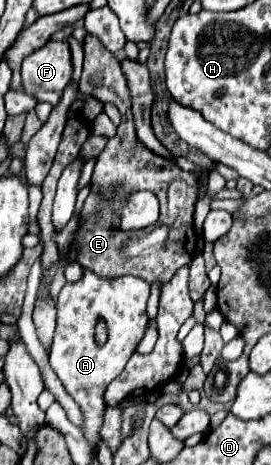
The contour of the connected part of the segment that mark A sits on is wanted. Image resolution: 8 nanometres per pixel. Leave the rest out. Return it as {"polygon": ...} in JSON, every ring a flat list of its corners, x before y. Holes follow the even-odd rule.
{"polygon":[[84,269,84,275,76,283,66,283,58,295,58,325,54,333,54,343,50,349,50,365,64,389,78,403,84,423,82,433,96,449,100,439,100,429,104,423,104,391,108,383,118,377,136,351,146,323,146,301,150,295,150,285,138,277,120,277,120,279,100,279,90,269],[102,317,108,323,108,341,98,347,94,343,94,325,96,319]]}

